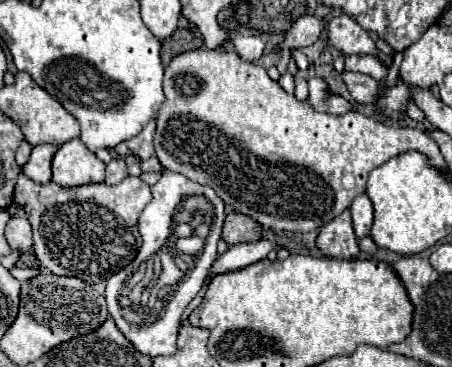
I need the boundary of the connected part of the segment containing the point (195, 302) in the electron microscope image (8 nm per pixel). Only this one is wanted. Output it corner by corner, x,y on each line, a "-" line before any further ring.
206,281
206,283
204,283
204,287
202,287
202,291
199,291
198,294
196,295
196,297
194,297
194,299
189,303
188,307
186,307
184,313
182,314
180,327
182,326
184,319
187,319
189,317
190,313
194,309
196,309
200,306
200,303
202,302
202,299
204,297
204,293
206,293
206,287
208,287
208,283
210,283
210,281

